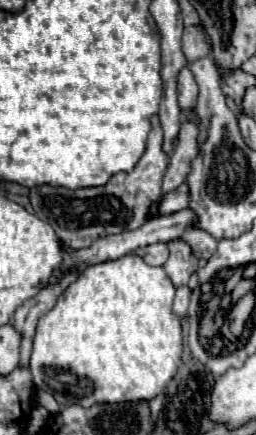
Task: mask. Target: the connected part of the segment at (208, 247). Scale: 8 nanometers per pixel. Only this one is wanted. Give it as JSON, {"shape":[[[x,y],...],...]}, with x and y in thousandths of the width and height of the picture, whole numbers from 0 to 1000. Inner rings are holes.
{"shape":[[[746,524],[746,529],[730,529],[730,533],[707,543],[707,552],[723,552],[723,556],[746,561],[754,584],[762,584],[770,593],[816,593],[816,589],[840,579],[840,570],[848,570],[848,552],[840,552],[832,543],[816,543],[816,533],[801,533],[801,529],[785,529],[785,524]]]}

